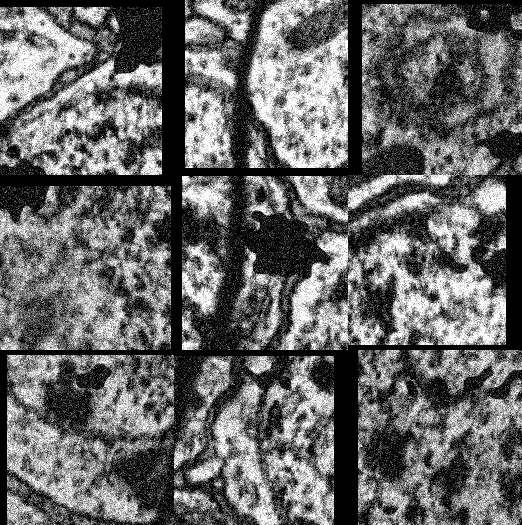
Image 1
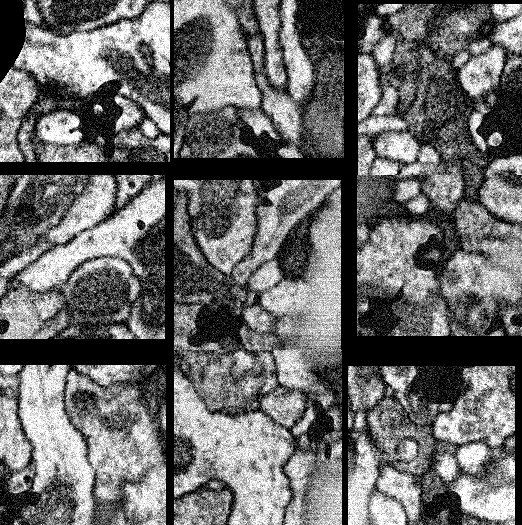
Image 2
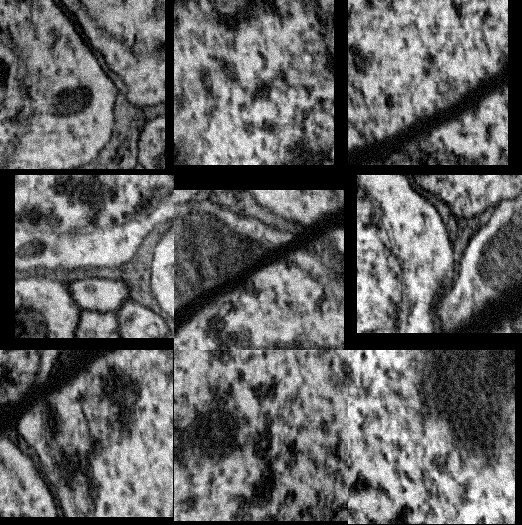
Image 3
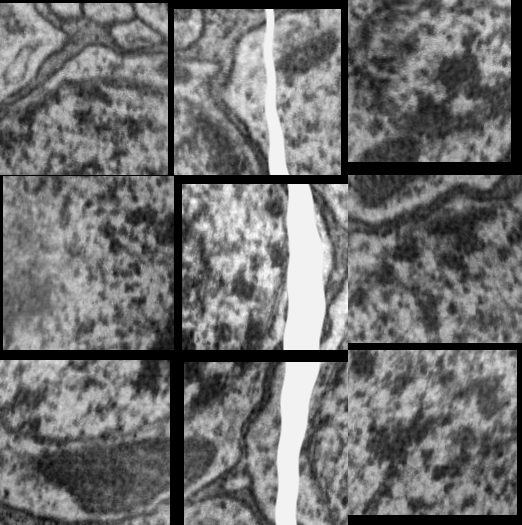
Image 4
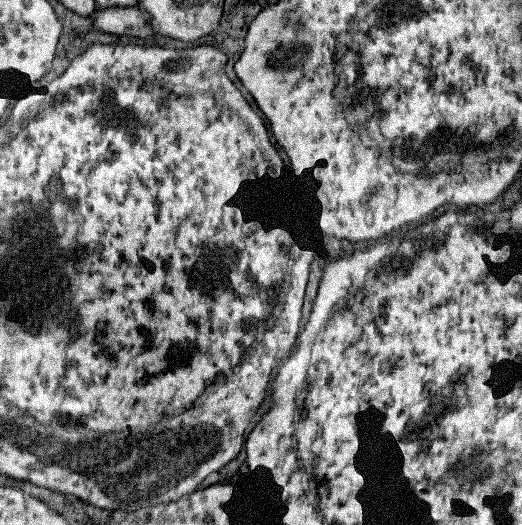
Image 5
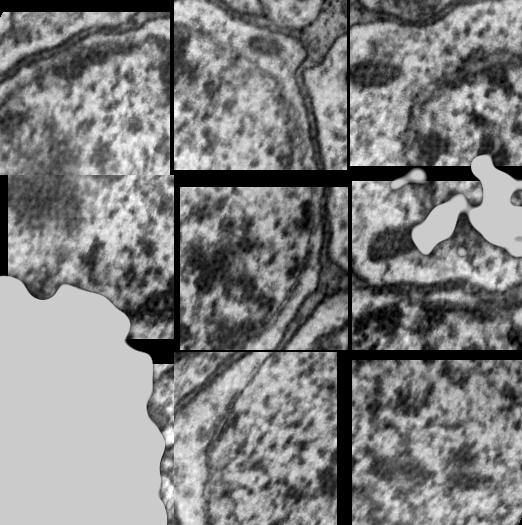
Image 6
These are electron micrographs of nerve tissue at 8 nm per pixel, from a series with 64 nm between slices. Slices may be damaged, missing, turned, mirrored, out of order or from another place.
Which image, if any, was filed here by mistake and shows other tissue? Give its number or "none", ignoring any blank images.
2

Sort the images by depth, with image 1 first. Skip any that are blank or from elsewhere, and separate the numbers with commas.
1, 4, 6, 5, 3

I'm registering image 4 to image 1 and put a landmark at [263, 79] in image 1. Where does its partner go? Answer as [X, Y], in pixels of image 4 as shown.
[257, 99]

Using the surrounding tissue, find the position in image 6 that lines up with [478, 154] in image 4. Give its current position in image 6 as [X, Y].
[500, 259]

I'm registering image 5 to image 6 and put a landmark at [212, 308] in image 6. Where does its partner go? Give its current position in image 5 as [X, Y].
[223, 314]

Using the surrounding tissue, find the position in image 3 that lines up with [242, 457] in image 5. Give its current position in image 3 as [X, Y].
[456, 248]

